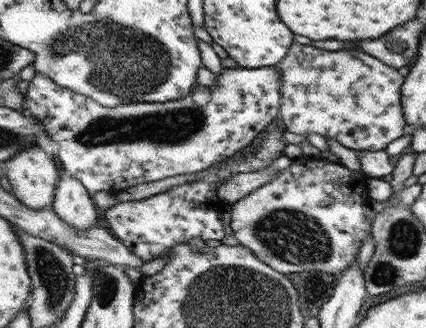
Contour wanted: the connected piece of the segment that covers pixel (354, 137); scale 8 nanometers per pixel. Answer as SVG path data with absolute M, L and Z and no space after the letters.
M292 43L291 50L284 56L280 63L275 65L275 69L281 73L282 85L280 86L280 93L283 97L283 102L280 104L279 116L283 119L287 131L297 135L307 134L321 134L326 138L333 138L339 140L339 144L346 146L353 150L369 150L379 151L385 150L389 142L393 142L395 138L401 138L404 133L407 132L406 116L404 108L402 107L402 87L403 87L403 76L393 68L392 65L385 64L382 59L371 56L366 52L360 51L359 49L340 49L335 52L317 48L313 45L303 45L300 43Z

